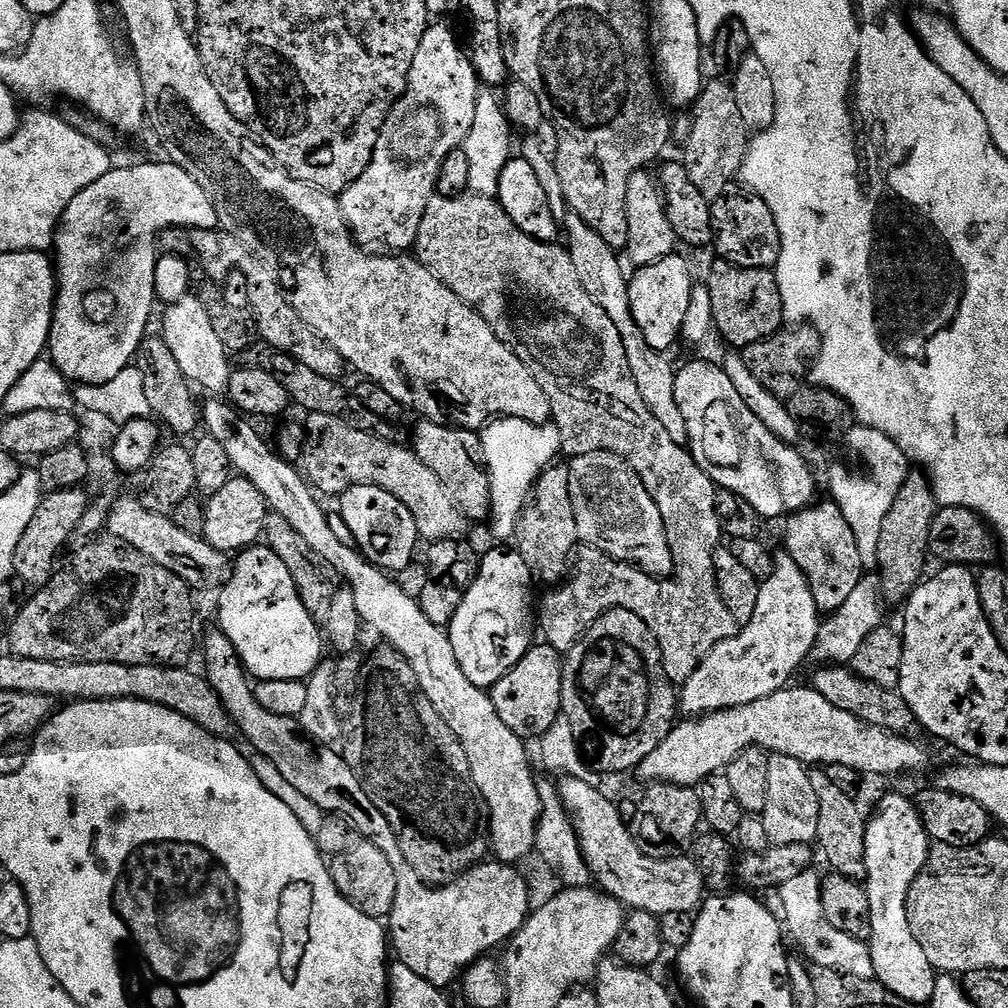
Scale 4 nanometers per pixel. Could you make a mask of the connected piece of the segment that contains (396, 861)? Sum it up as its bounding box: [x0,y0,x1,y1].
[202,626,530,990]

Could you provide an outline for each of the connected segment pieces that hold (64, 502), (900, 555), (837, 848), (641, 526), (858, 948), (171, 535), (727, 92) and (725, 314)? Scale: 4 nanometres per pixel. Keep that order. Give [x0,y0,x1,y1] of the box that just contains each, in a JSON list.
[[13,487,90,590],[874,471,937,605],[810,766,866,881],[567,452,674,577],[778,867,869,978],[106,494,230,588],[682,78,750,202],[706,263,785,350]]

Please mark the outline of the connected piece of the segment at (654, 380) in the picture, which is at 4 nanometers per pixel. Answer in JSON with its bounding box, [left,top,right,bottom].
[562,214,687,445]

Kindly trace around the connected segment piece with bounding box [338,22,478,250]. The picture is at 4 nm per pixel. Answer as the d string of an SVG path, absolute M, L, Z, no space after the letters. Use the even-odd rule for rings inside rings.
M442 22L429 23L422 42L414 54L414 62L408 71L408 84L399 100L392 105L384 125L380 127L380 137L374 146L372 161L358 179L339 193L340 213L348 230L361 245L381 244L384 250L408 250L416 243L418 226L422 220L424 207L436 192L436 179L442 162L451 152L463 145L471 123L474 122L475 102L478 93L476 71L468 60L465 49L456 45L452 32Z

